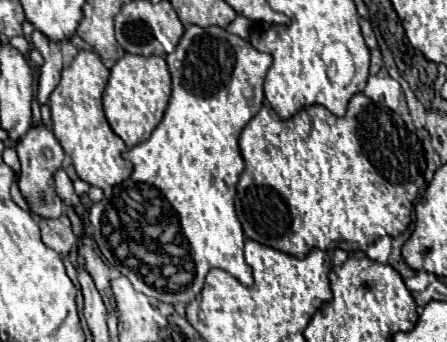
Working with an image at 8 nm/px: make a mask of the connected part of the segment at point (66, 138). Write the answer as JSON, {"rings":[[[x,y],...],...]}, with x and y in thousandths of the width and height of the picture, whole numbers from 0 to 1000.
{"rings":[[[179,149],[161,190],[139,208],[139,231],[112,278],[112,325],[121,395],[148,453],[157,453],[170,512],[206,547],[255,547],[291,518],[295,477],[277,459],[286,430],[246,377],[228,325],[228,266],[242,243],[246,208],[228,190],[210,149]]]}

